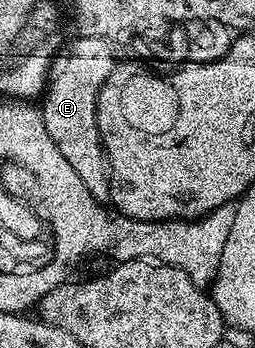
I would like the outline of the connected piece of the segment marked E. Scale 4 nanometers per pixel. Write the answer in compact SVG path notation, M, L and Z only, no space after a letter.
M78 36L51 64L46 89L41 95L41 109L45 120L45 129L53 136L53 144L61 148L61 156L69 160L73 172L81 176L85 188L101 204L108 201L111 193L109 163L103 153L103 141L97 128L97 96L101 88L115 71L117 57L111 51L112 43L106 38Z

